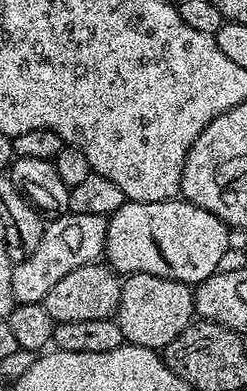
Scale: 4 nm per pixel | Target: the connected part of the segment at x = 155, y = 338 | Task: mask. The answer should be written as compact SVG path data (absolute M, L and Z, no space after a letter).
M128 273L122 282L117 320L126 344L161 351L196 320L195 295L192 286L184 281L148 273Z

